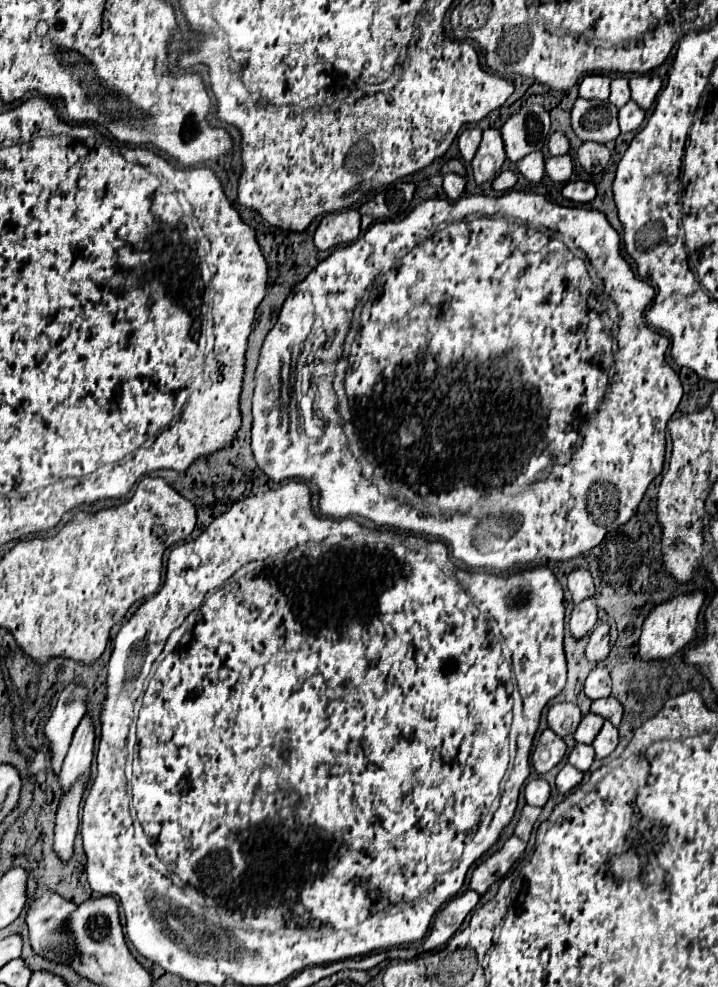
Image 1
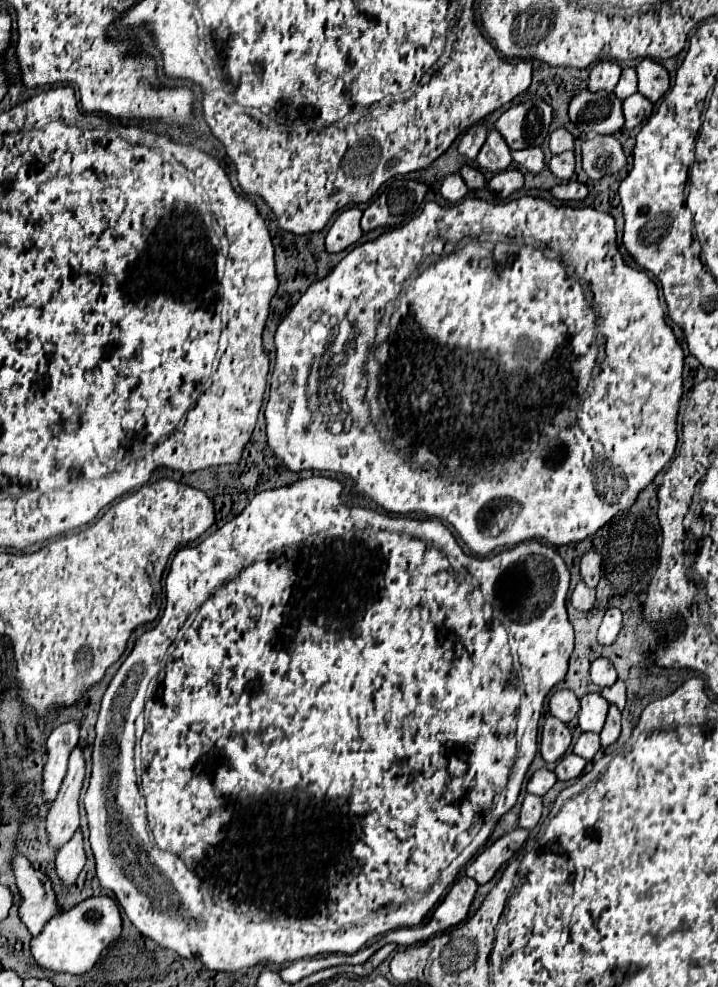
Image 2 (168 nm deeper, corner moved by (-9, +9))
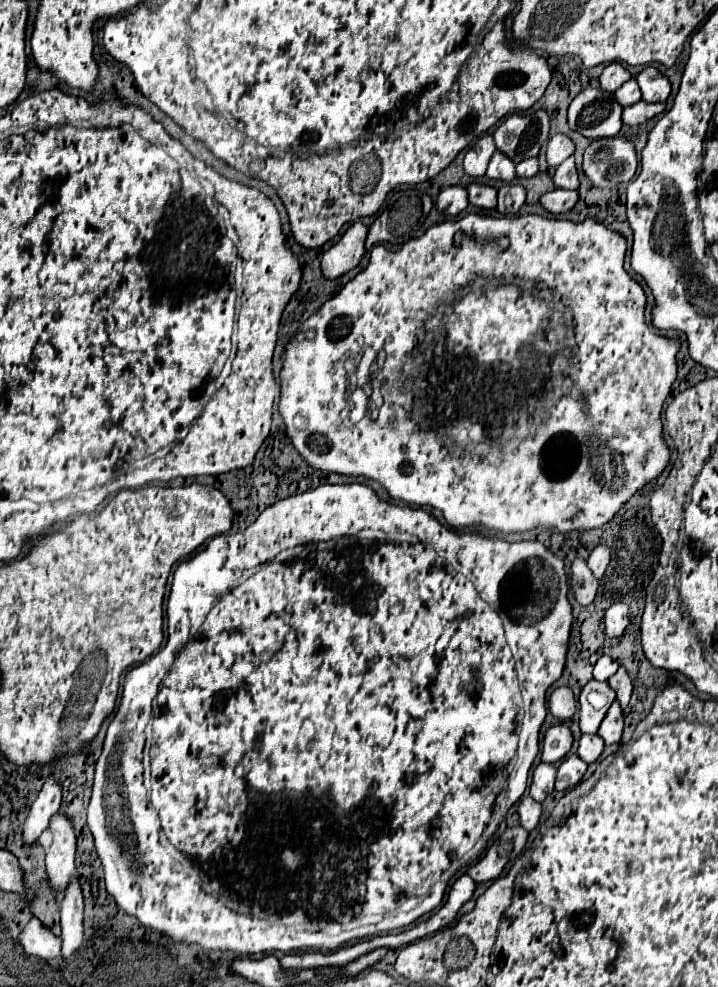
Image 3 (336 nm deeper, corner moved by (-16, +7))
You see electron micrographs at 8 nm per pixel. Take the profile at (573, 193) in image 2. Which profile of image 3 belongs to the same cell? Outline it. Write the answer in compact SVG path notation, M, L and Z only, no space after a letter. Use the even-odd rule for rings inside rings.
M556 189L550 193L544 193L540 197L540 205L548 211L548 213L566 213L570 211L578 201L578 191L564 191L564 189Z

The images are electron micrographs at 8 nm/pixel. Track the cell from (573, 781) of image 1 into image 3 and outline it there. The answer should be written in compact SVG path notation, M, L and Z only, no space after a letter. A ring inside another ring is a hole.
M570 755L566 757L560 767L558 767L558 775L556 775L556 791L566 791L572 789L574 785L580 783L580 779L586 773L586 763L578 757L578 755Z

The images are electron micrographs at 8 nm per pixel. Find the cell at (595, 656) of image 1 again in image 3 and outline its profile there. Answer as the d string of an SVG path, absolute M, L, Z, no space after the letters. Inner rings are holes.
M614 603L606 611L604 623L606 623L606 635L608 637L620 637L624 633L624 629L628 627L628 623L630 623L628 605L626 603Z

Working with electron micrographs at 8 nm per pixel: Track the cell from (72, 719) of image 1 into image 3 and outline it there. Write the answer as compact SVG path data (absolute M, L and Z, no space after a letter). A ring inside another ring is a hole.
M52 777L44 783L40 795L36 797L36 801L30 807L30 813L26 817L26 823L22 827L22 835L24 835L24 845L34 845L40 837L40 833L48 827L50 817L58 813L60 809L60 799L62 799L62 791L60 791L60 783L54 781Z

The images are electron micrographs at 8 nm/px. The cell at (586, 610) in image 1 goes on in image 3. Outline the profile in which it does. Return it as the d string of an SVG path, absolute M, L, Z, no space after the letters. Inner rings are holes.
M574 559L568 573L568 585L580 605L590 605L598 591L598 579L592 575L584 559Z

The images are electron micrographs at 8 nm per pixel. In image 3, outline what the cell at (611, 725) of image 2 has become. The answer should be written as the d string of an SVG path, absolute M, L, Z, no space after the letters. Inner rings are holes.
M614 701L598 729L598 735L604 739L606 745L618 743L622 737L622 729L624 729L624 717L622 717L622 709L618 705L618 701Z

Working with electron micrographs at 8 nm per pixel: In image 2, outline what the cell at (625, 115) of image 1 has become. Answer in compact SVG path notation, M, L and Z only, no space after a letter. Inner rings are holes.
M635 93L623 101L623 115L625 115L625 129L633 129L635 125L641 125L649 119L653 113L653 103L643 97L641 93Z

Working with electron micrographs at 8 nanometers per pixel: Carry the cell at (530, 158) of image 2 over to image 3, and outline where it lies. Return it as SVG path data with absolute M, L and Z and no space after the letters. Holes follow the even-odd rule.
M524 159L516 165L518 177L534 177L538 173L538 161L536 159Z

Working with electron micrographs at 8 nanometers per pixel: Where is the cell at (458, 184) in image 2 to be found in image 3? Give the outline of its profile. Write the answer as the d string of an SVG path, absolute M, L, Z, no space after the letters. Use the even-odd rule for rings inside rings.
M446 187L438 197L436 197L436 209L444 215L456 217L460 211L468 207L468 193L464 187Z

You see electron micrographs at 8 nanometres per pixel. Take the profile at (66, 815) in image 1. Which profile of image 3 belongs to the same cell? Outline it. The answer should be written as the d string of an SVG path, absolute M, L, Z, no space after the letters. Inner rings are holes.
M72 879L64 901L60 903L60 925L62 925L62 959L70 961L76 951L84 945L84 927L82 927L82 891L78 879Z

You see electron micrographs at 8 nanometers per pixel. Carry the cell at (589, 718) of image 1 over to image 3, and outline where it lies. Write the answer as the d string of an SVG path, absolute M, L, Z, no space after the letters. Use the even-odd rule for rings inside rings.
M596 679L588 681L582 687L582 693L578 697L580 731L582 733L596 733L614 699L616 699L616 693L608 685L608 681L596 681Z

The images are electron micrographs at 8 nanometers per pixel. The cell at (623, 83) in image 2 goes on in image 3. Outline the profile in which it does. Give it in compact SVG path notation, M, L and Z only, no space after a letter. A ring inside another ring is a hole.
M630 79L630 81L626 81L626 83L614 93L614 97L616 97L616 101L618 101L622 107L628 107L628 105L632 105L632 103L638 103L640 97L642 97L642 93L640 93L640 89L638 89L638 83L636 83L634 79Z

